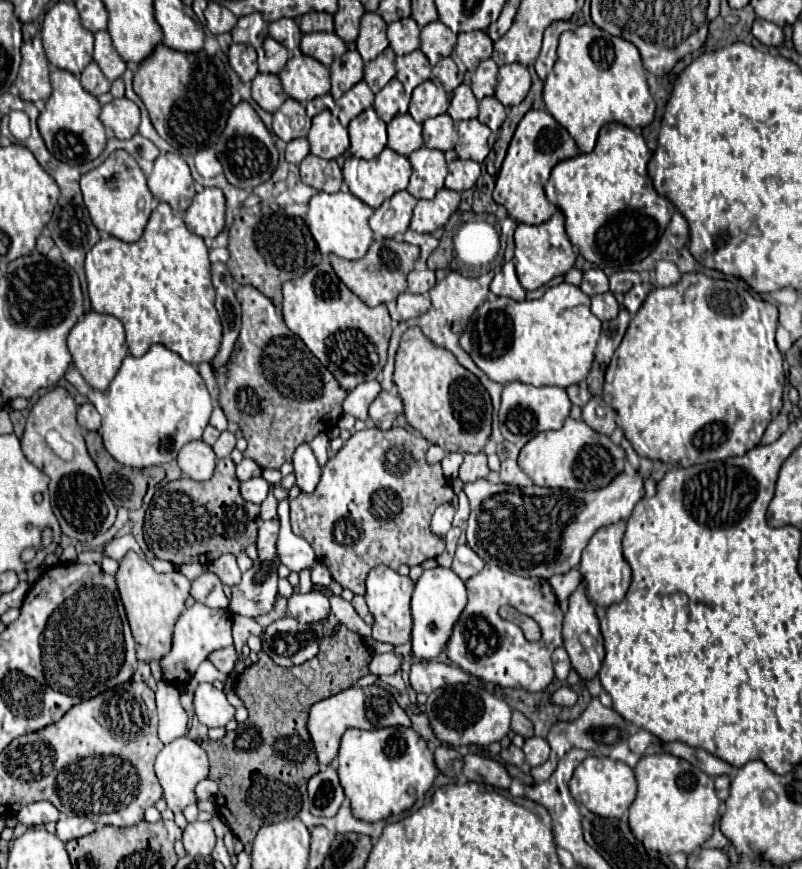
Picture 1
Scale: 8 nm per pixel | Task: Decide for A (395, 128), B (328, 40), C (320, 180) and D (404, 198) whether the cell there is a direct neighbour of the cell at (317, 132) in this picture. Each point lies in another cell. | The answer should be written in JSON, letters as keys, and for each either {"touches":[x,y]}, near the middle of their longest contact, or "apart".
{"A":"apart","B":"apart","C":{"touches":[322,157]},"D":"apart"}

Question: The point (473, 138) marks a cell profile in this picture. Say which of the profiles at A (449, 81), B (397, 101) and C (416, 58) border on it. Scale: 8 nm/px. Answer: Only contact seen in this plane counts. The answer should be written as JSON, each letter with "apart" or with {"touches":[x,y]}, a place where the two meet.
{"A":"apart","B":"apart","C":"apart"}

